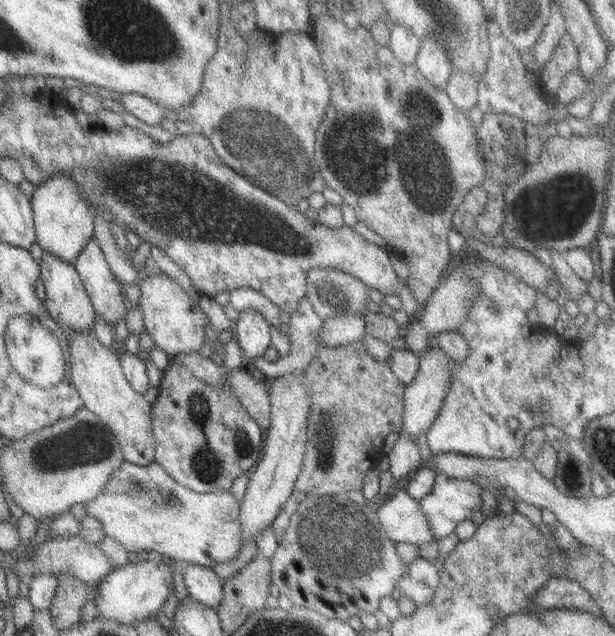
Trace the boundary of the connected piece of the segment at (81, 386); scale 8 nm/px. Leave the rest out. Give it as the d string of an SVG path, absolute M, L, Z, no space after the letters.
M67 332L69 334L68 367L71 373L71 383L74 385L79 397L83 400L83 406L108 427L119 442L123 460L136 466L146 466L154 463L155 440L152 432L152 411L151 403L144 399L144 395L136 392L126 380L121 369L121 360L115 353L115 347L106 348L95 337L94 332Z

